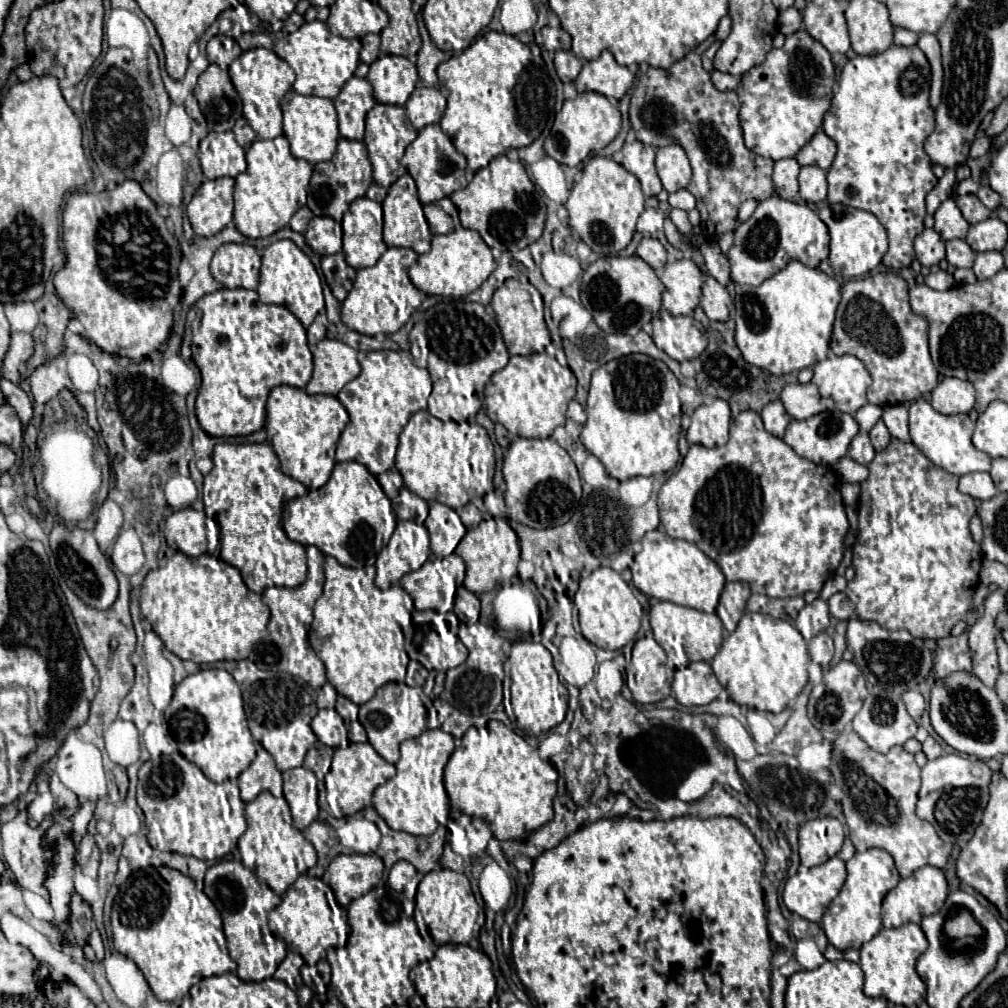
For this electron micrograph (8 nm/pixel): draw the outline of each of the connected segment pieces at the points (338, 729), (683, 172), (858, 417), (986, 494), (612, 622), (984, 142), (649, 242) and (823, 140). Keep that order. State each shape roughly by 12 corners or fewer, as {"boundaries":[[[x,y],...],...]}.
{"boundaries":[[[318,710],[310,726],[322,744],[350,744],[336,710]],[[682,146],[658,148],[656,170],[666,192],[692,176]],[[866,404],[854,414],[862,430],[870,432],[882,418],[882,408]],[[988,472],[960,476],[958,490],[978,500],[998,492]],[[612,568],[582,578],[580,631],[604,650],[636,636],[642,593]],[[976,138],[970,158],[982,158],[990,150],[992,138]],[[642,238],[638,254],[654,270],[664,268],[666,250],[654,238]],[[820,130],[796,156],[828,170],[836,144]]]}

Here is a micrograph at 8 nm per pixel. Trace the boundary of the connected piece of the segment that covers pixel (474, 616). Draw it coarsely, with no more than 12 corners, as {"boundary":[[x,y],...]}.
{"boundary":[[463,585],[457,588],[453,608],[461,623],[480,617],[478,596]]}

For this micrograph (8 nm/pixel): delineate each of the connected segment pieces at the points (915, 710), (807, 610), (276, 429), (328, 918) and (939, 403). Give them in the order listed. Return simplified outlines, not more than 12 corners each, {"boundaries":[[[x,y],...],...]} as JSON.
{"boundaries":[[[914,690],[902,694],[908,714],[914,720],[926,706],[922,694]],[[806,604],[796,618],[804,640],[830,624],[828,604]],[[284,384],[268,440],[282,472],[316,490],[348,424],[340,400]],[[298,876],[268,914],[308,966],[348,940],[347,910],[322,879]],[[944,378],[932,390],[932,408],[960,414],[974,408],[968,380]]]}

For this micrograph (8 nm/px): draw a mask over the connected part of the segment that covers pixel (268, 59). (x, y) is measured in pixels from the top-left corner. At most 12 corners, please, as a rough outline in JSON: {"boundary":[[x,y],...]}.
{"boundary":[[274,50],[242,52],[228,70],[260,138],[282,134],[294,84]]}

